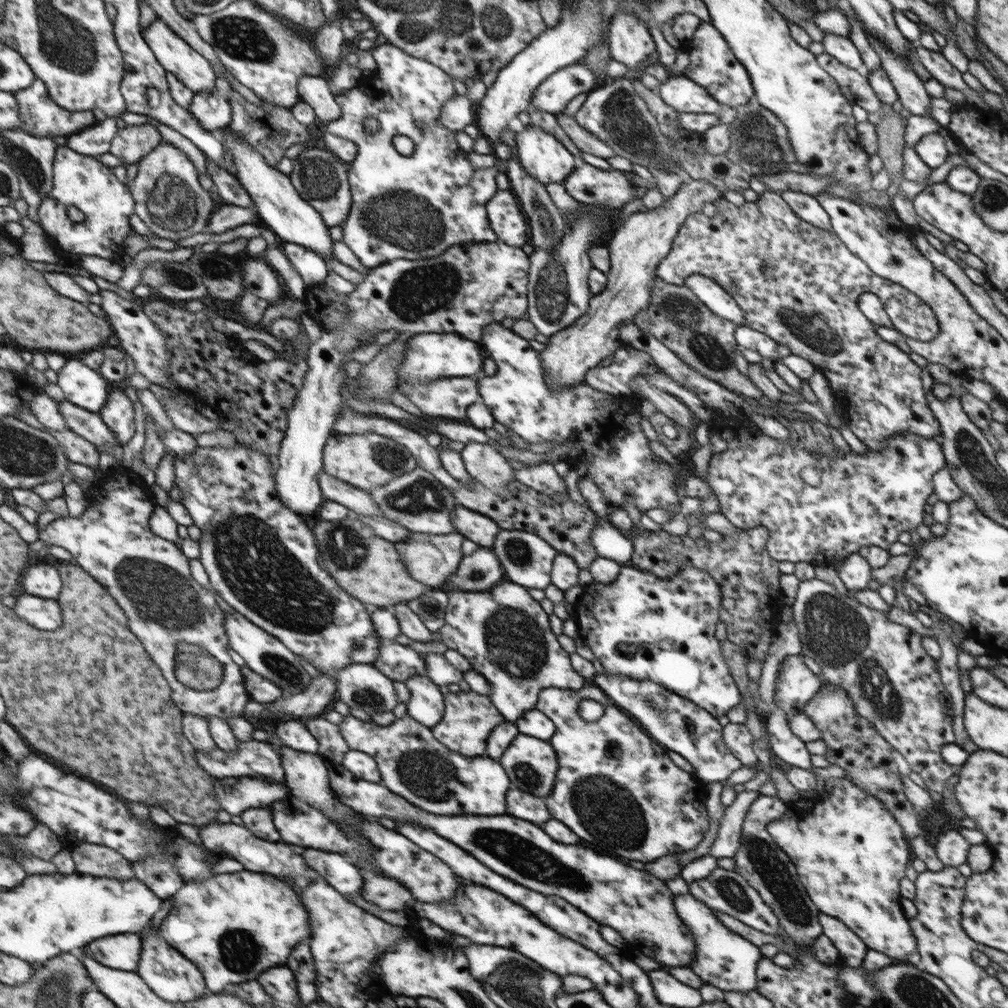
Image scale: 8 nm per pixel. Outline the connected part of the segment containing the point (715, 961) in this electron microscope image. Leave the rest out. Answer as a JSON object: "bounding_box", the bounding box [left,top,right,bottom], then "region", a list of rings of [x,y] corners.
{"bounding_box":[673,893,764,992],"region":[[[690,893],[674,895],[673,903],[678,916],[696,942],[694,962],[690,964],[696,976],[720,990],[752,992],[756,988],[756,962],[764,961],[759,946],[730,930],[711,908]]]}

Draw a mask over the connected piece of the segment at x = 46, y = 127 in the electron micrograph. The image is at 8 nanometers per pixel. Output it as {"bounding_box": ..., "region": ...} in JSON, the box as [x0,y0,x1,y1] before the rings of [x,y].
{"bounding_box":[13,80,99,139],"region":[[[37,80],[32,87],[26,88],[24,91],[15,92],[13,95],[17,97],[19,112],[21,113],[21,131],[30,133],[32,136],[51,139],[55,136],[65,136],[68,138],[71,135],[86,130],[88,127],[97,127],[99,124],[95,119],[93,111],[70,112],[59,105],[50,96],[50,92],[42,80]]]}

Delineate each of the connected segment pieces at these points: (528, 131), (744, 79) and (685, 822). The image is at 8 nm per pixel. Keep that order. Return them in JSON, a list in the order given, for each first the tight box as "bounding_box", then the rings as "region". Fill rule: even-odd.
[{"bounding_box":[515,126,576,186],"region":[[[526,126],[522,133],[515,133],[515,140],[520,166],[545,186],[562,183],[576,167],[576,158],[539,126]]]},{"bounding_box":[681,22,754,108],"region":[[[701,22],[693,38],[684,42],[681,50],[685,50],[690,58],[690,64],[682,75],[706,89],[723,107],[736,108],[754,98],[754,87],[746,68],[730,51],[726,40],[712,23]]]},{"bounding_box":[536,683,709,863],"region":[[[587,683],[586,686],[578,690],[570,690],[563,688],[543,688],[538,695],[536,710],[543,712],[555,724],[555,733],[550,738],[549,743],[553,746],[557,754],[558,770],[556,774],[556,781],[554,781],[554,788],[546,798],[546,806],[550,808],[552,819],[560,820],[566,826],[575,832],[584,842],[590,842],[592,848],[600,854],[612,854],[612,856],[622,856],[626,860],[639,860],[643,863],[658,860],[658,857],[664,856],[668,853],[680,853],[688,850],[694,850],[698,843],[704,838],[704,834],[708,830],[709,819],[706,812],[707,786],[698,778],[695,778],[692,773],[680,769],[668,757],[666,748],[660,743],[654,742],[652,737],[646,733],[642,726],[633,720],[623,709],[618,707],[601,689],[596,687],[593,683]],[[582,700],[595,700],[604,707],[604,714],[598,720],[586,722],[579,713],[579,706]]]}]

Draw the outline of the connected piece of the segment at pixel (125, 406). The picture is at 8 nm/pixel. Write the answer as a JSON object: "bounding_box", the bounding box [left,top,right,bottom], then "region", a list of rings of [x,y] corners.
{"bounding_box":[101,389,134,446],"region":[[[110,389],[107,403],[101,408],[101,414],[113,435],[122,446],[126,446],[134,432],[134,405],[122,389]]]}

